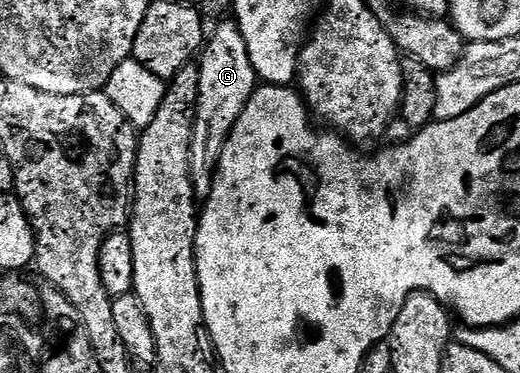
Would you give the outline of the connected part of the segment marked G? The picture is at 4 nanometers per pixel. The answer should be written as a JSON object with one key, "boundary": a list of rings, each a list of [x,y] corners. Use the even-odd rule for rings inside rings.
{"boundary":[[[223,21],[216,27],[219,28],[212,35],[210,32],[197,63],[199,96],[191,142],[191,180],[199,197],[206,197],[211,191],[211,182],[215,180],[215,169],[219,165],[223,147],[247,107],[247,102],[251,100],[251,95],[257,90],[253,61],[249,61],[249,49],[245,49],[245,37],[241,37],[238,23]]]}

